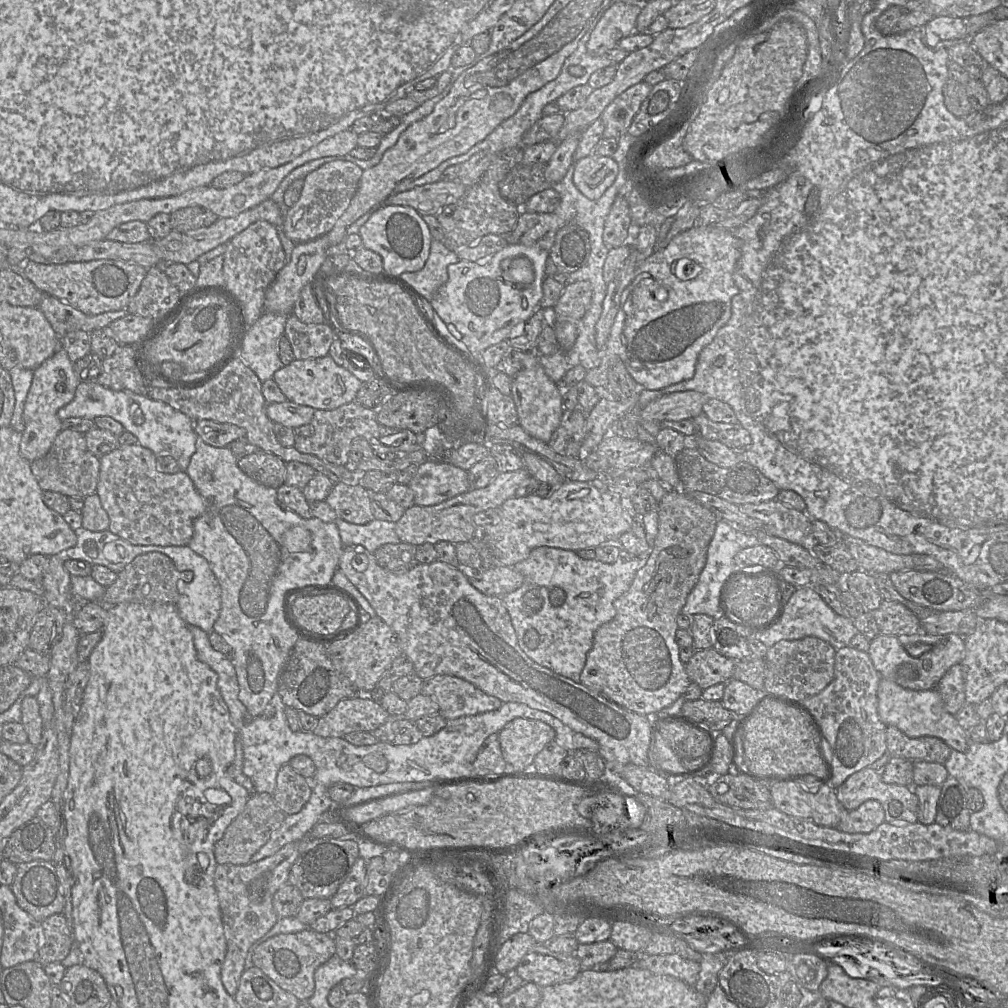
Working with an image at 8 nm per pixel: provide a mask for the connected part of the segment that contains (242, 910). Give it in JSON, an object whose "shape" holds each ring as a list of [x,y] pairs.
{"shape":[[[305,840],[288,843],[274,855],[247,865],[218,864],[216,868],[214,882],[227,941],[227,953],[221,970],[221,979],[232,997],[238,991],[249,949],[279,920],[273,907],[273,897],[279,888],[288,882],[290,870],[299,857],[304,842]]]}

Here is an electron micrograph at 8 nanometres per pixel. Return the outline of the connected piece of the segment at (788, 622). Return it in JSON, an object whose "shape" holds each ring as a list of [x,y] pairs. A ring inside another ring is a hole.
{"shape":[[[803,586],[798,587],[786,603],[781,621],[771,629],[759,633],[758,638],[769,648],[781,640],[797,640],[813,636],[828,642],[837,651],[849,646],[851,639],[858,633],[853,619],[836,614],[813,586]]]}

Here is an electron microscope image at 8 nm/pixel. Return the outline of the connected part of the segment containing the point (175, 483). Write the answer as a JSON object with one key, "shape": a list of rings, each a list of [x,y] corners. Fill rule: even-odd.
{"shape":[[[119,445],[100,459],[100,471],[96,488],[103,509],[109,517],[109,531],[112,534],[140,546],[186,546],[194,533],[194,522],[205,511],[205,502],[185,471],[174,474],[161,472],[157,467],[155,454],[141,446]]]}

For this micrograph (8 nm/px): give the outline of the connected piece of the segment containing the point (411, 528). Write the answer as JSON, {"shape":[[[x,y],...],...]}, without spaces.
{"shape":[[[526,467],[511,472],[500,472],[484,488],[469,490],[431,506],[414,504],[406,508],[402,517],[395,522],[396,533],[400,541],[415,546],[424,543],[435,545],[439,541],[448,541],[453,544],[472,541],[476,536],[474,516],[490,509],[496,509],[506,500],[514,497],[516,490],[528,476],[530,475]]]}

